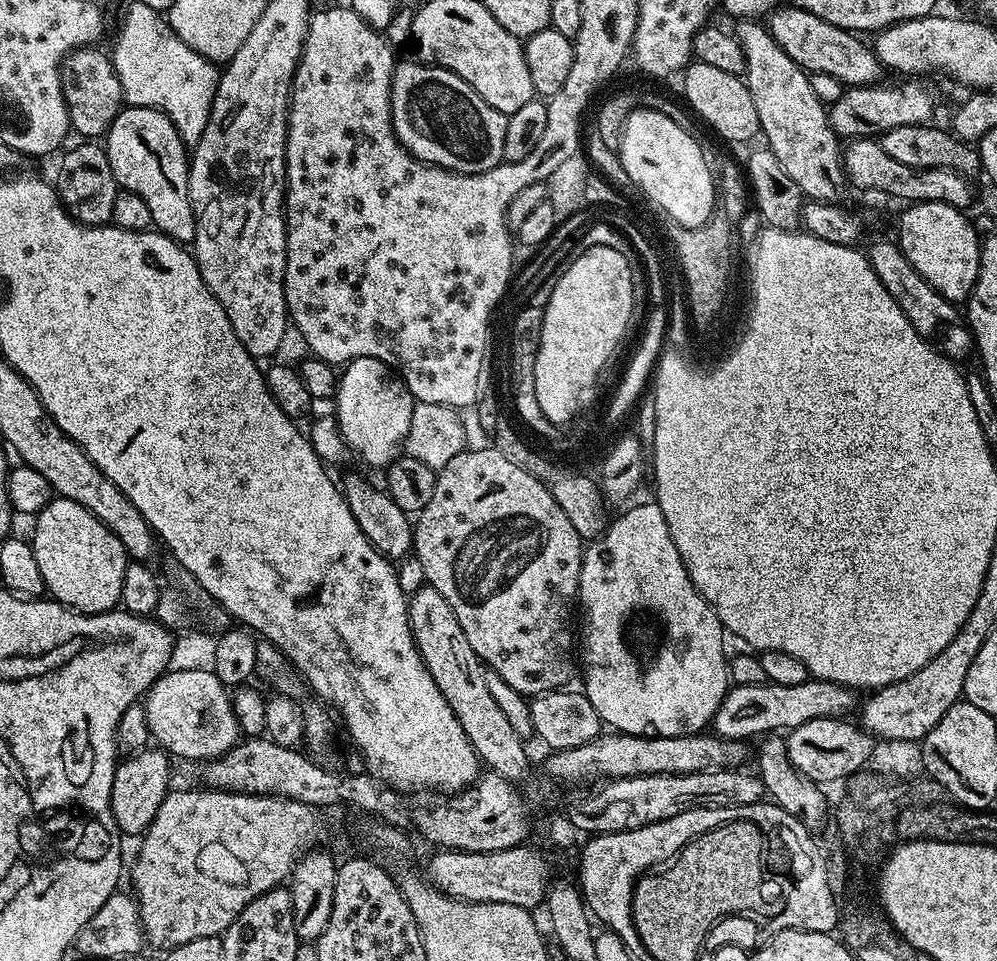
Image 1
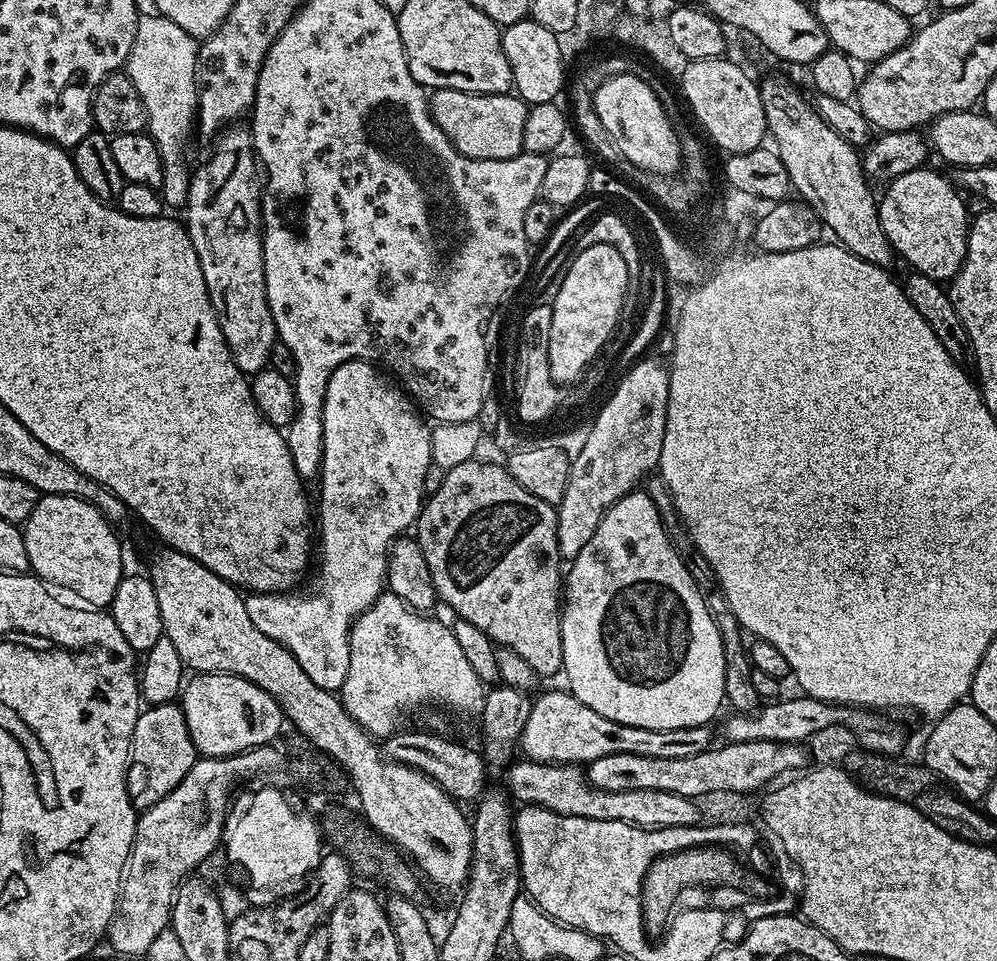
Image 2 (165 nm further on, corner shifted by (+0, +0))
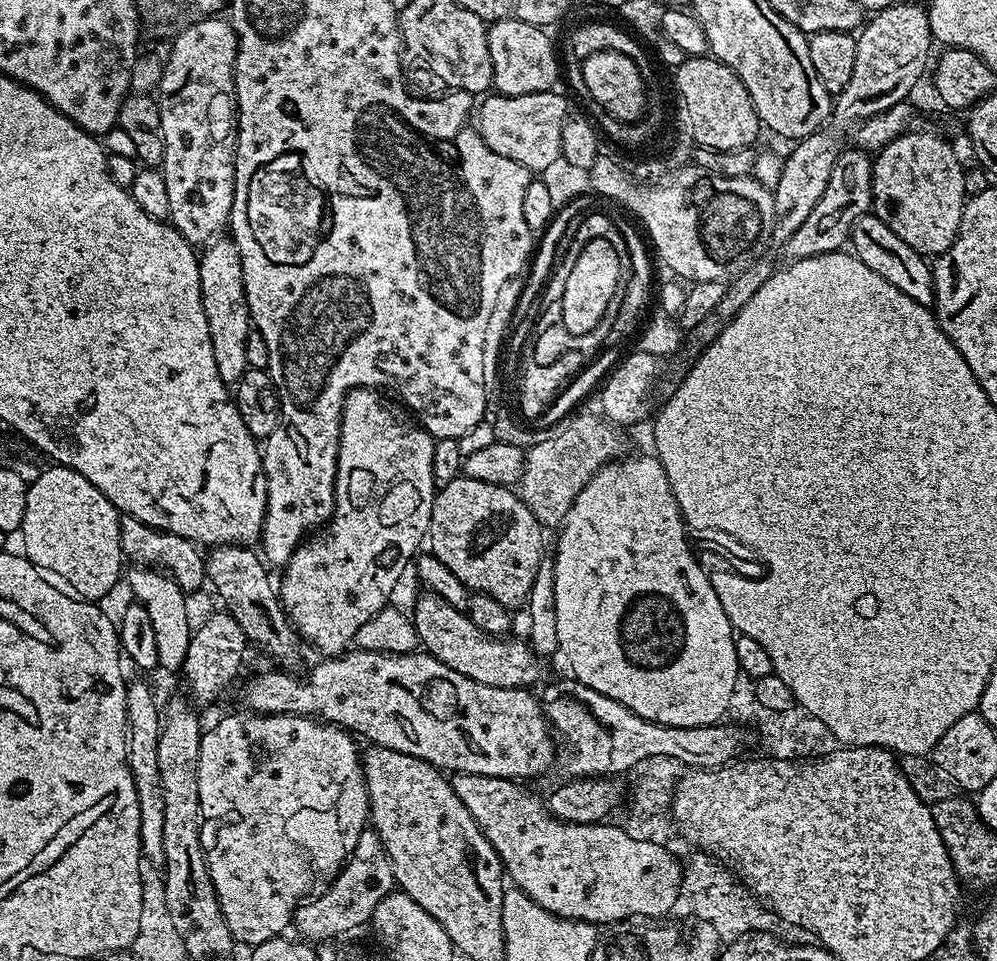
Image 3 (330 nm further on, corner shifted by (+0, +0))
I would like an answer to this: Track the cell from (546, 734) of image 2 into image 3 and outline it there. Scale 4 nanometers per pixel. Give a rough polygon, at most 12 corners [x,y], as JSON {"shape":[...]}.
{"shape":[[423,650],[271,670],[247,711],[319,718],[448,774],[553,767],[535,691]]}

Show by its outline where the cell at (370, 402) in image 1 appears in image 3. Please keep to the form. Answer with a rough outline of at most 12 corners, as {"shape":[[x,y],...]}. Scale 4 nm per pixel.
{"shape":[[374,388],[340,415],[336,505],[278,580],[331,658],[430,526],[436,440]]}

